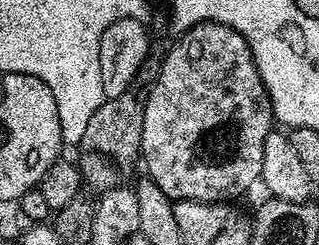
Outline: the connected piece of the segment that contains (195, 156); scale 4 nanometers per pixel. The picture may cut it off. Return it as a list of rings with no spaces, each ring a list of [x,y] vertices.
[[[199,23],[196,27],[191,27],[188,31],[182,32],[178,38],[179,43],[172,45],[171,52],[167,56],[162,56],[159,75],[150,84],[152,85],[151,92],[146,92],[144,120],[141,122],[141,139],[137,147],[140,152],[143,151],[143,163],[147,166],[146,174],[155,182],[157,189],[161,189],[161,193],[165,193],[172,201],[188,199],[202,203],[226,204],[227,199],[235,199],[238,195],[245,194],[254,183],[260,182],[263,142],[273,129],[271,99],[267,96],[267,90],[263,87],[261,73],[257,69],[253,53],[249,49],[245,37],[241,37],[241,33],[237,33],[237,29],[220,23]]]

